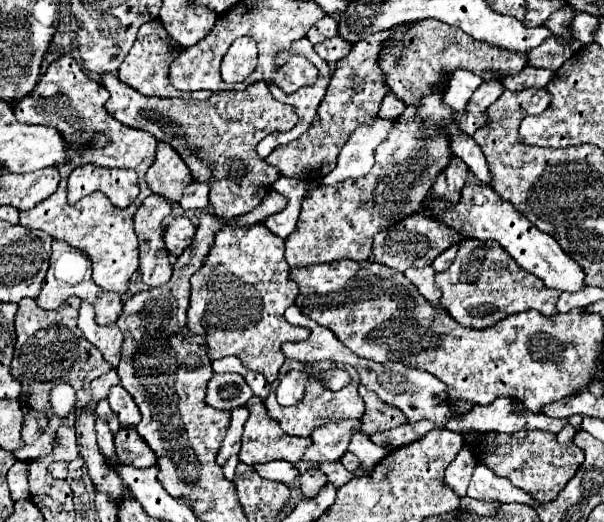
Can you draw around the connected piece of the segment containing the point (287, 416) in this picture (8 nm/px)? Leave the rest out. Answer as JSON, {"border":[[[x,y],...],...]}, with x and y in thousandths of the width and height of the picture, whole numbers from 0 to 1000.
{"border":[[[477,690],[477,693],[467,697],[464,724],[467,724],[470,709],[483,709],[483,705],[487,705],[487,709],[500,709],[500,713],[510,716],[510,747],[507,747],[503,766],[500,766],[497,774],[490,774],[490,778],[477,778],[477,782],[470,778],[470,782],[467,782],[467,778],[457,770],[457,743],[460,743],[464,724],[450,736],[450,751],[447,751],[447,759],[437,766],[437,774],[440,774],[440,782],[444,782],[444,793],[464,808],[464,816],[467,816],[467,824],[470,824],[474,831],[487,831],[487,835],[513,835],[517,824],[520,824],[523,816],[533,816],[533,812],[543,808],[546,801],[560,801],[560,805],[563,805],[563,801],[599,801],[599,793],[603,793],[603,770],[599,770],[599,762],[593,759],[593,716],[589,716],[589,709],[575,697],[556,699],[556,705],[561,703],[566,705],[566,709],[573,709],[573,713],[579,716],[583,728],[579,728],[579,736],[576,736],[573,743],[566,743],[563,751],[550,751],[550,747],[540,743],[536,732],[533,732],[535,716],[548,707],[548,703],[555,703],[555,697],[545,690],[526,693],[523,697]]]}

